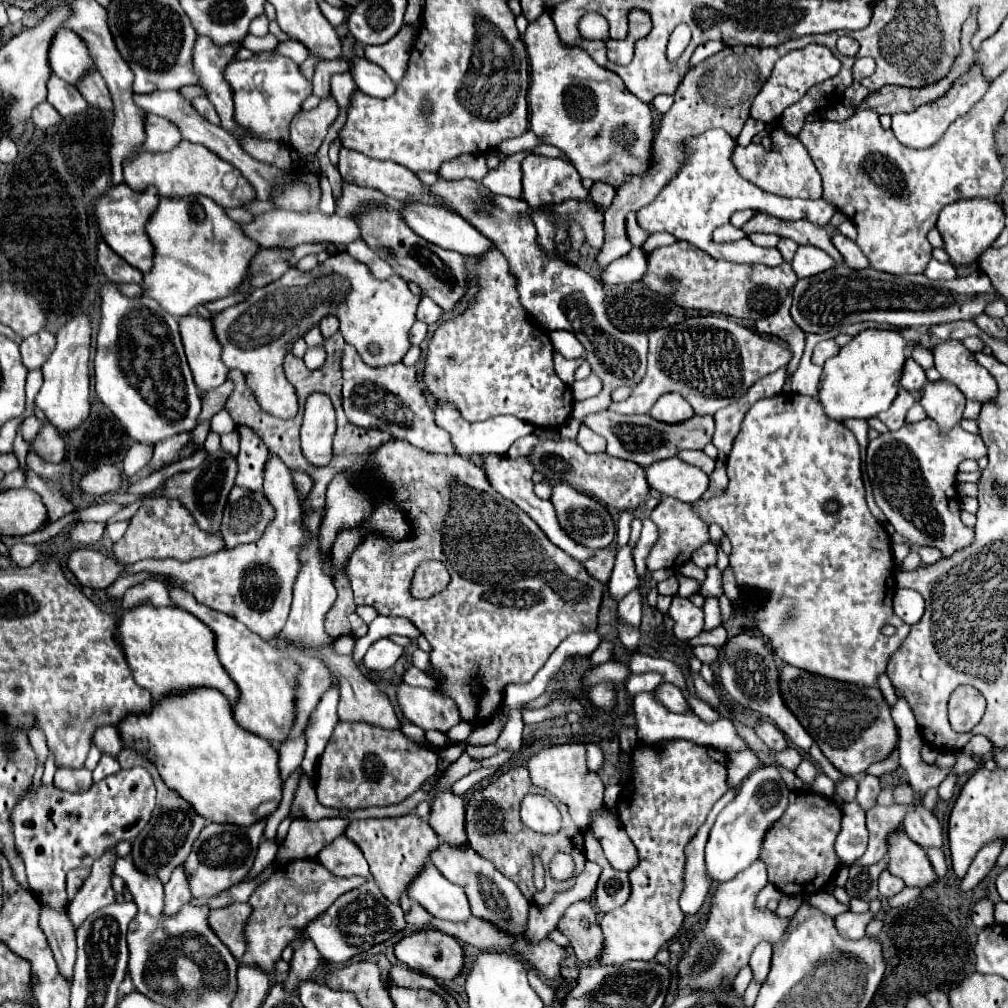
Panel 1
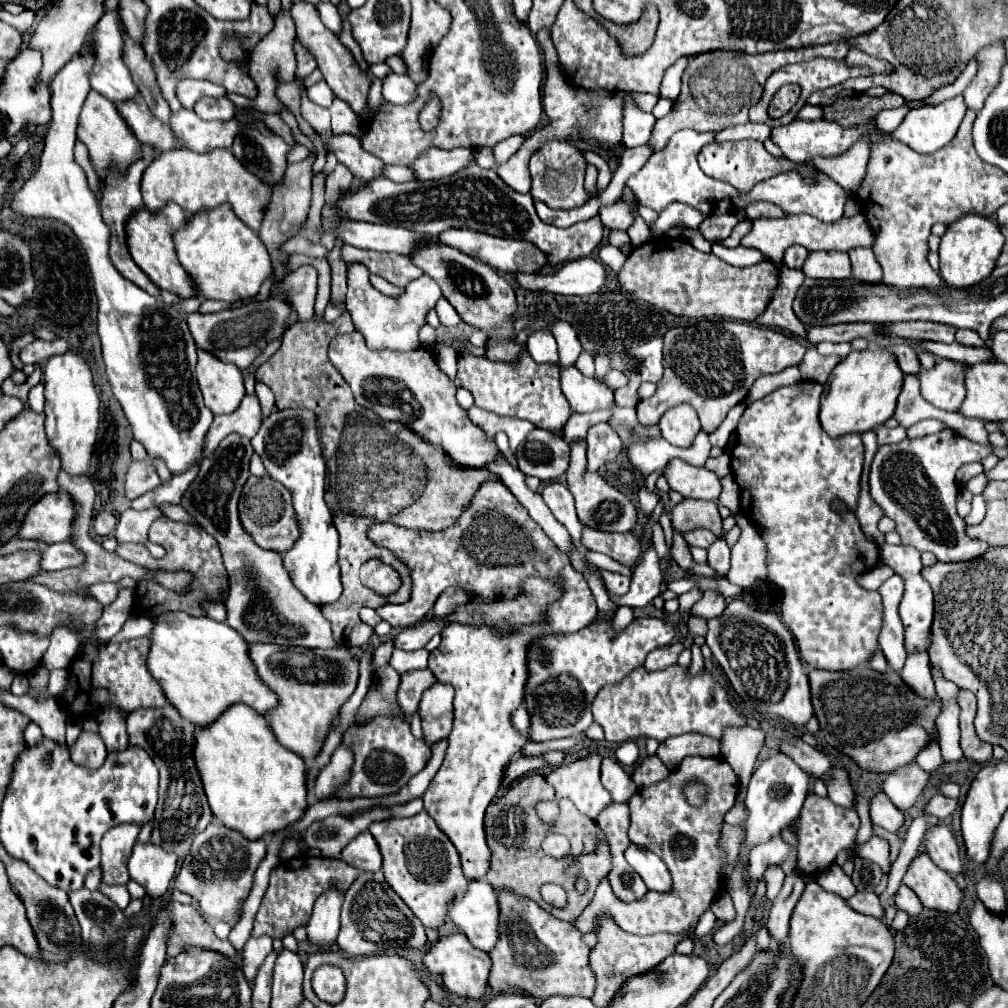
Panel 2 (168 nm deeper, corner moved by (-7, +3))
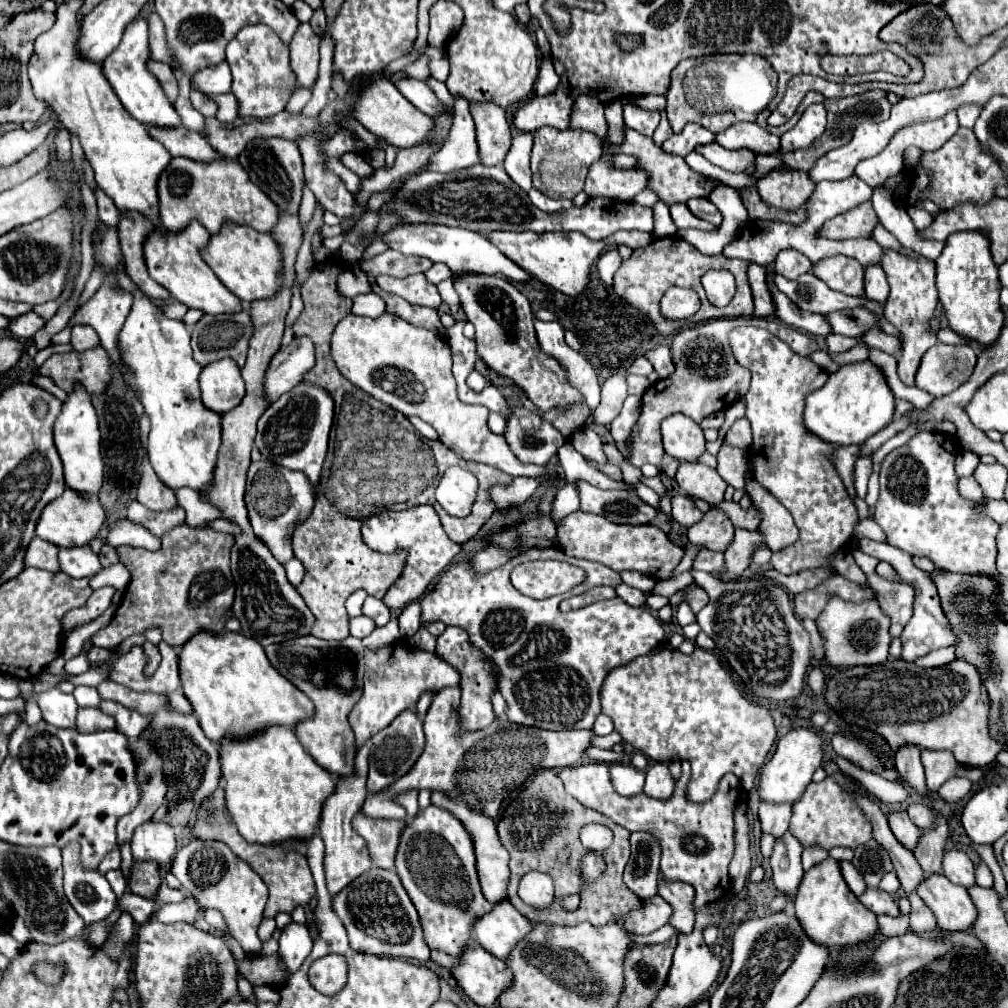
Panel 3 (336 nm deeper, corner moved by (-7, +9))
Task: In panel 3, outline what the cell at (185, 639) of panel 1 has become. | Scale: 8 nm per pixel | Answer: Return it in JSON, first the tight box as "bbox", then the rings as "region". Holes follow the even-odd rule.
{"bbox":[178,630,314,744],"region":[[[198,630],[192,638],[188,638],[186,644],[182,644],[182,648],[178,652],[178,672],[180,672],[184,696],[192,704],[192,710],[194,710],[204,734],[216,744],[220,744],[220,740],[226,734],[242,738],[242,736],[250,736],[250,734],[262,730],[264,726],[272,726],[272,724],[294,726],[296,722],[312,716],[312,712],[314,712],[312,702],[308,700],[308,704],[306,704],[306,696],[270,666],[266,654],[264,654],[264,648],[256,640],[236,634],[236,632],[210,634],[208,630]]]}

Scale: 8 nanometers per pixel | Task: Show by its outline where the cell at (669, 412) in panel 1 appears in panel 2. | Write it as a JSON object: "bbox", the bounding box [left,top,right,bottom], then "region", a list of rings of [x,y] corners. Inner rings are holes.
{"bbox":[660,404,700,448],"region":[[[680,404],[662,416],[660,432],[662,432],[662,438],[668,440],[670,444],[680,448],[690,448],[694,442],[694,436],[700,432],[700,420],[692,408],[686,408],[686,404]]]}

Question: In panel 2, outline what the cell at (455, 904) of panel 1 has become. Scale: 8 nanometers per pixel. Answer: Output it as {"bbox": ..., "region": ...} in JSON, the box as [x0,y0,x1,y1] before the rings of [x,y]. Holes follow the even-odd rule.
{"bbox":[448,880,500,952],"region":[[[486,880],[470,882],[468,892],[454,900],[448,912],[448,918],[460,926],[476,948],[490,952],[496,946],[500,908],[494,890]]]}

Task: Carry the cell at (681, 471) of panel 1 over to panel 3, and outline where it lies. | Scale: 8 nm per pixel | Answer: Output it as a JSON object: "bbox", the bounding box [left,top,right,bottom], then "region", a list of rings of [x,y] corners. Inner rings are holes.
{"bbox":[676,462,728,506],"region":[[[682,462],[676,472],[676,482],[688,496],[702,498],[710,506],[724,500],[724,490],[728,486],[714,468],[696,462]]]}

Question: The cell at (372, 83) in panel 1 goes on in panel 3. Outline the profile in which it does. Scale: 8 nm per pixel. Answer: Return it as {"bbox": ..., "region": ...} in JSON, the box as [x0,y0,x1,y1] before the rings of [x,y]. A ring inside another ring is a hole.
{"bbox":[396,78,442,116],"region":[[[400,78],[400,80],[396,80],[396,88],[400,90],[400,94],[404,94],[404,98],[408,98],[408,102],[412,102],[418,110],[422,110],[428,116],[442,110],[434,92],[422,80]]]}

